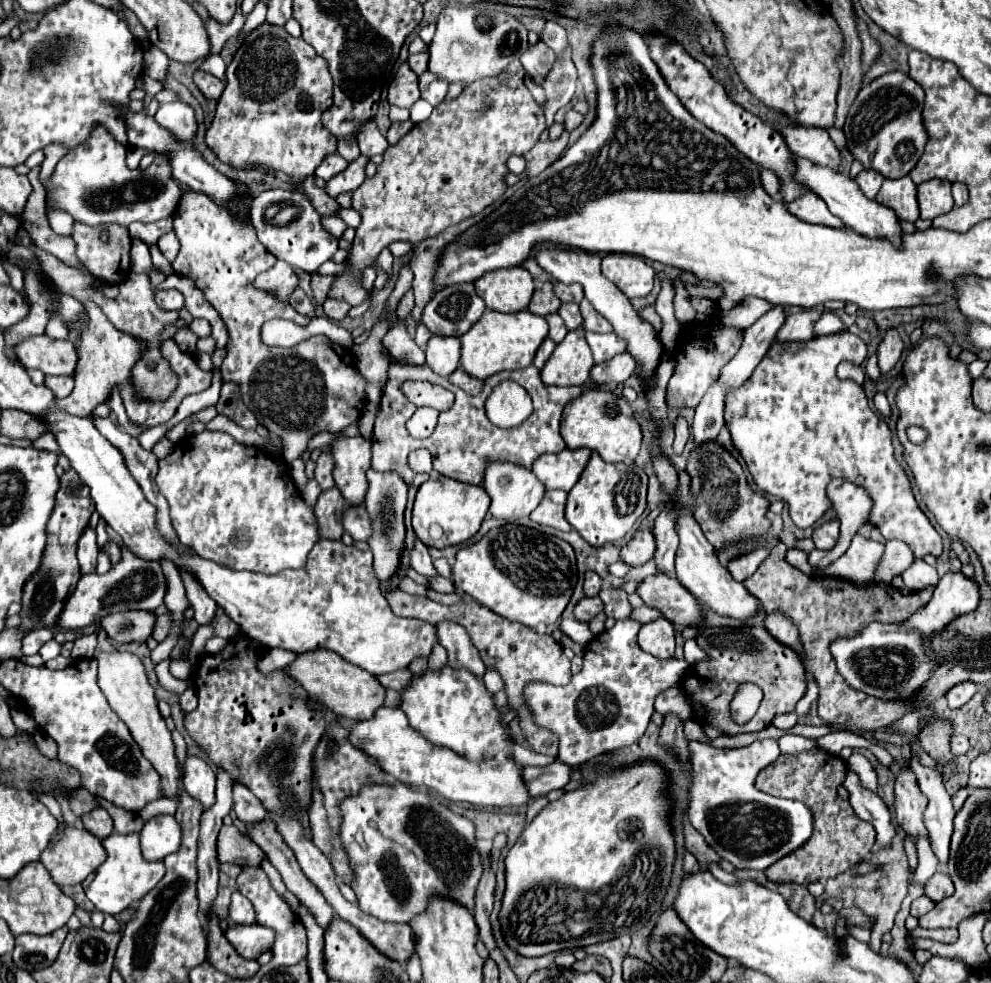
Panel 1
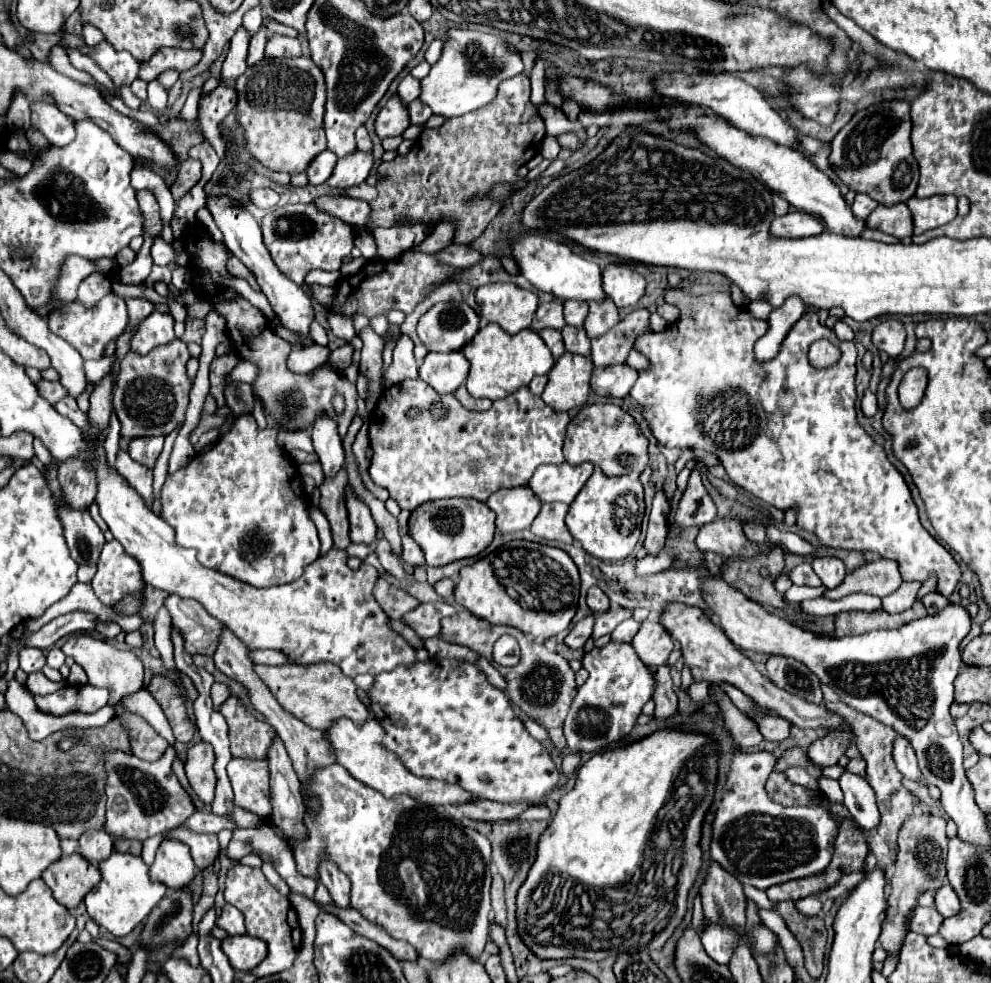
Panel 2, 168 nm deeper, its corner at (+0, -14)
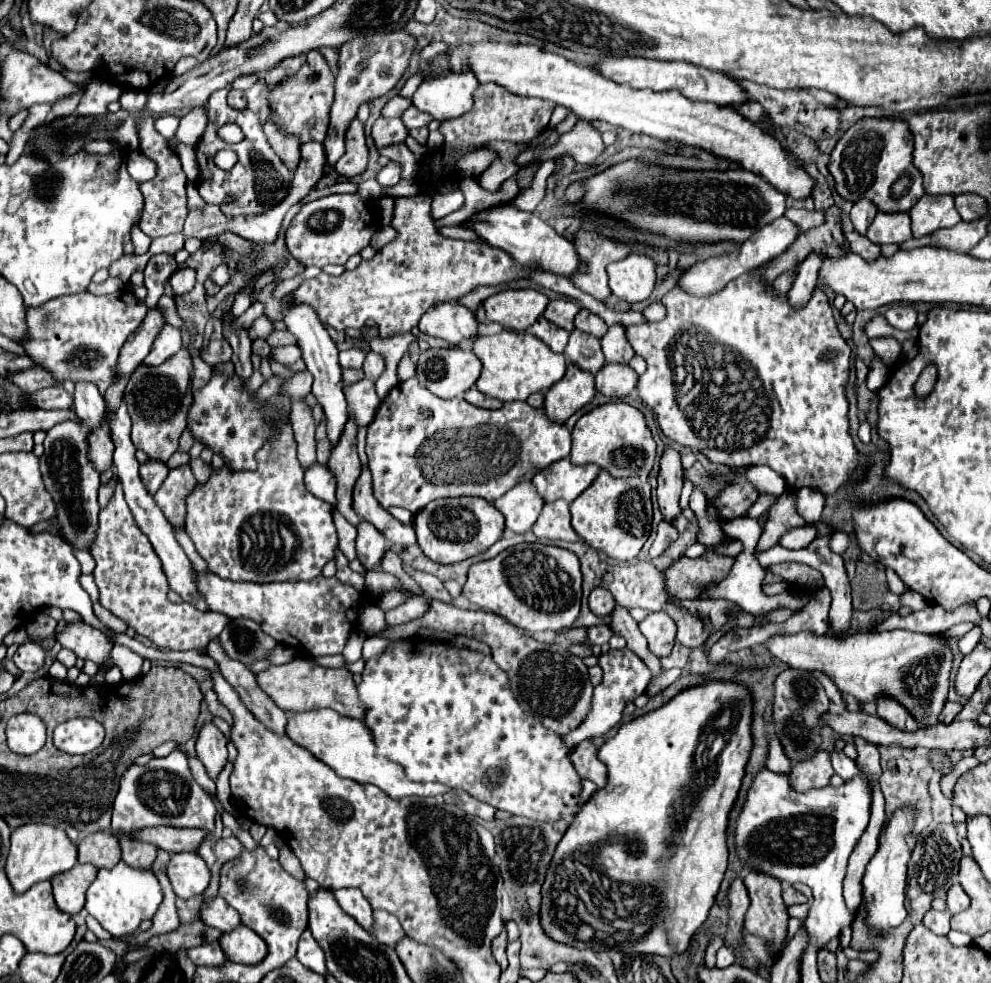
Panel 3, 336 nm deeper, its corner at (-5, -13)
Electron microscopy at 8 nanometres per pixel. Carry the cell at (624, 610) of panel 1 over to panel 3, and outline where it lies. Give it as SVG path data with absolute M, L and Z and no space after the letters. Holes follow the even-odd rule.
M599 624L599 626L591 626L587 630L587 636L591 640L591 644L595 646L603 646L609 642L609 638L613 636L613 628L609 624Z

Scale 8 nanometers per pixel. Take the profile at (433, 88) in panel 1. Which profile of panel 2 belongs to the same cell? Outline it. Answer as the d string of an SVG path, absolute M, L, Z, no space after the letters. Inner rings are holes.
M416 99L416 101L412 101L408 105L408 113L410 113L410 123L412 125L424 125L430 119L430 115L432 115L430 107L428 105L422 105L420 99Z

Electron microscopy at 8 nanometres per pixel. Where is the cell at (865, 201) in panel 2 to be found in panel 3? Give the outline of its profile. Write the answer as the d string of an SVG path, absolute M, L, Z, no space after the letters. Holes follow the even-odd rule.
M869 200L855 202L851 208L851 220L855 224L855 230L865 234L867 226L873 222L875 214L877 214L877 206L873 206L873 202L869 202Z

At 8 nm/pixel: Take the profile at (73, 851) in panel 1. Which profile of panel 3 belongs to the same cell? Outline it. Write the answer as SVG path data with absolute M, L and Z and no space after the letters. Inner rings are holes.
M75 864L73 870L55 874L51 884L57 906L67 914L77 914L85 906L85 892L95 878L97 868L93 864Z

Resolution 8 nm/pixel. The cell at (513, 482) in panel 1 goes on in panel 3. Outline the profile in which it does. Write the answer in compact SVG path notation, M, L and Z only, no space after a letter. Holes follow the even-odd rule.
M519 482L513 486L513 490L505 492L493 502L493 506L505 516L507 530L515 534L525 534L531 530L541 514L543 504L543 498L537 494L531 482Z

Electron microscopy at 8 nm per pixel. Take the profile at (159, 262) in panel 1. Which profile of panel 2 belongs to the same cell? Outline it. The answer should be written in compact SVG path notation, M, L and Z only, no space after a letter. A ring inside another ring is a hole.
M171 291L167 296L167 305L169 306L170 314L176 321L186 321L186 308L183 304L177 302L175 295Z

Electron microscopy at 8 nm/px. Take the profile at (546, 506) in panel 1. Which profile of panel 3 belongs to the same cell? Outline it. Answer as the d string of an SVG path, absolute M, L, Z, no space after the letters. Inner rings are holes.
M563 500L543 506L543 512L541 512L539 520L535 522L533 532L535 532L535 536L549 538L549 540L569 540L569 542L579 540L577 532L571 526L569 504L565 504Z

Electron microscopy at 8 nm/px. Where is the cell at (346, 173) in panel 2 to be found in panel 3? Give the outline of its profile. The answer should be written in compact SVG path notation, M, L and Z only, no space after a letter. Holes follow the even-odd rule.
M353 120L351 128L347 130L347 152L335 164L335 172L347 180L353 180L355 176L367 170L367 164L369 164L369 150L365 144L363 124L359 120Z

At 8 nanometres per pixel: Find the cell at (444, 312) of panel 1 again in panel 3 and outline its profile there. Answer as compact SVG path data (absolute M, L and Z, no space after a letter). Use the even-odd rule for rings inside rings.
M453 300L431 306L423 314L419 330L433 338L447 340L453 346L459 346L461 342L471 342L479 336L479 322L469 308Z

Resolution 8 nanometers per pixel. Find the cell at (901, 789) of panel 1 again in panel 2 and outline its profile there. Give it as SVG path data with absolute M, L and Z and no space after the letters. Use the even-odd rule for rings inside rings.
M922 815L912 817L904 827L900 829L900 853L896 861L896 871L892 875L892 897L888 915L884 921L884 929L880 933L880 947L894 955L900 951L904 937L908 935L906 917L910 911L916 909L918 897L924 891L936 891L946 881L946 853L948 853L948 837L946 837L946 819L938 815Z

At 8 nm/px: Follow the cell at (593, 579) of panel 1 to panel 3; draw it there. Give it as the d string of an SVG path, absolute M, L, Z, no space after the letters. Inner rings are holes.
M597 586L589 594L589 608L591 608L591 612L595 616L607 616L615 608L615 598L613 598L613 594L609 590Z

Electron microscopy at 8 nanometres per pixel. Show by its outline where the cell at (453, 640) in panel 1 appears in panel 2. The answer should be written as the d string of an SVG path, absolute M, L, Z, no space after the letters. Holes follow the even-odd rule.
M446 601L436 603L420 603L416 609L406 613L402 621L410 625L420 637L438 637L440 619L456 613L456 609Z

